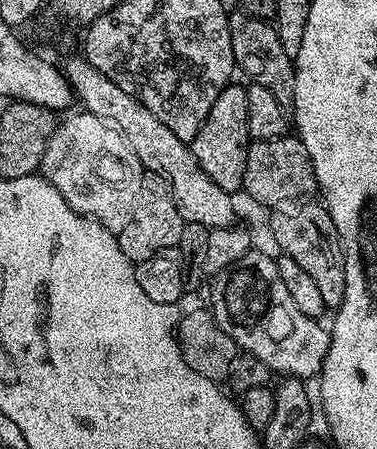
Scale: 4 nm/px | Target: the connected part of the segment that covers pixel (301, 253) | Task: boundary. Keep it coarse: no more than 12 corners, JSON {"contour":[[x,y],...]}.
{"contour":[[321,202],[275,210],[270,235],[320,288],[344,301],[344,253]]}

